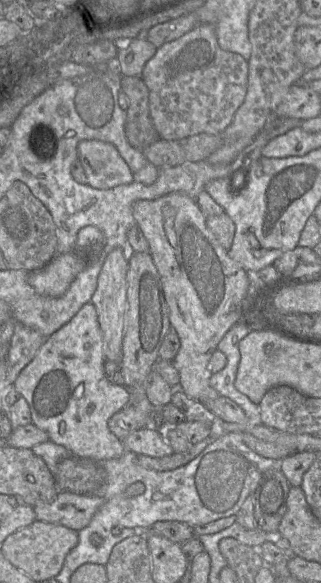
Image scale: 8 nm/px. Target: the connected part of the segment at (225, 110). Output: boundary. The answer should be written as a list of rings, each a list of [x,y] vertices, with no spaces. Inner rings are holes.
[[[199,24],[182,37],[157,48],[155,55],[144,66],[142,79],[149,90],[150,117],[159,137],[172,141],[201,133],[221,133],[230,125],[245,99],[248,72],[248,60],[220,48],[212,24]]]

